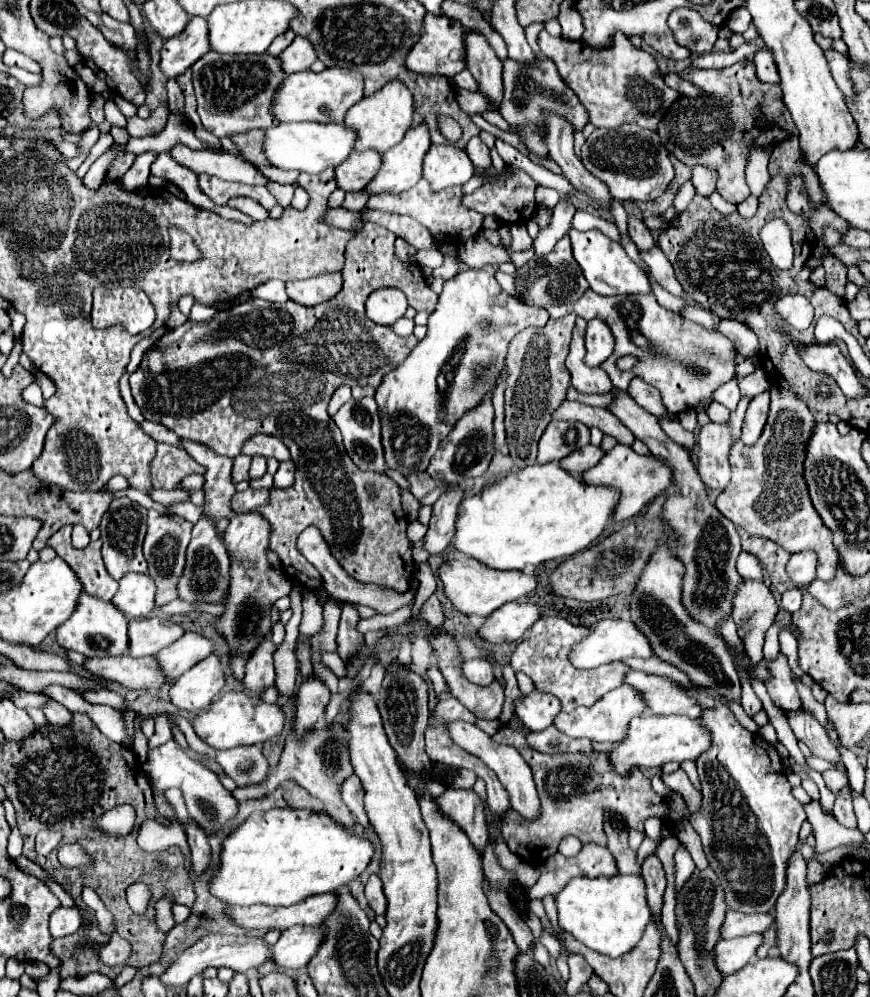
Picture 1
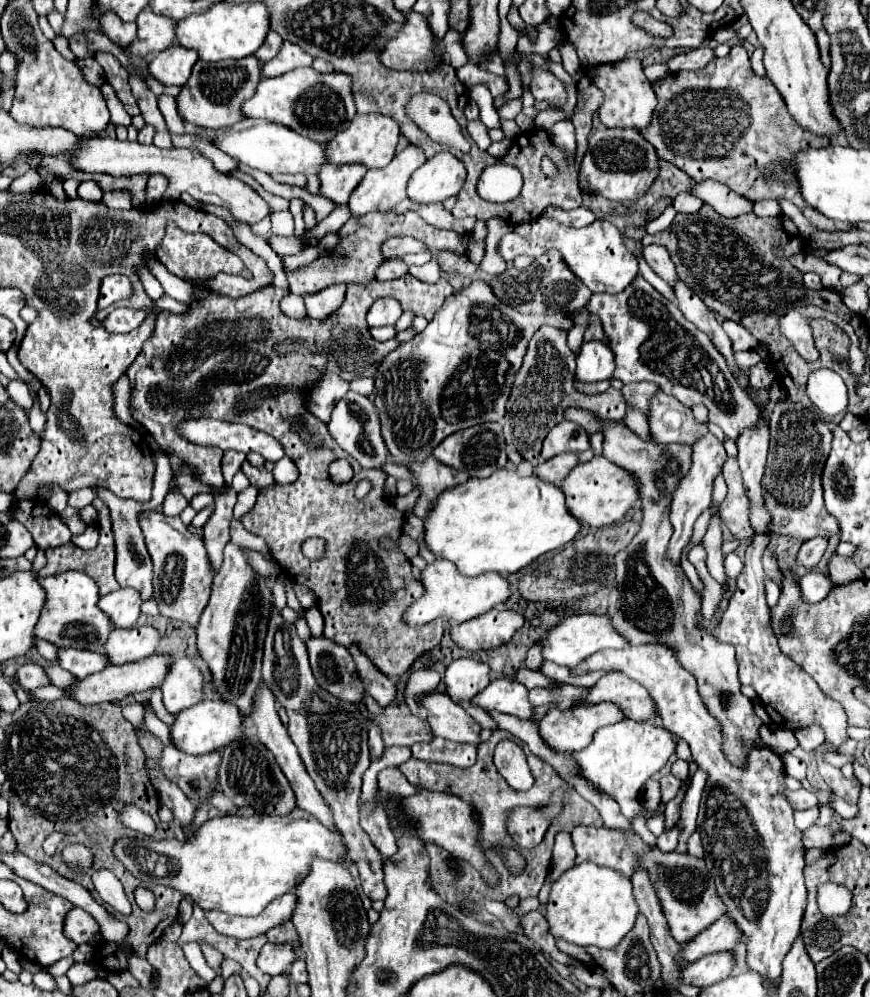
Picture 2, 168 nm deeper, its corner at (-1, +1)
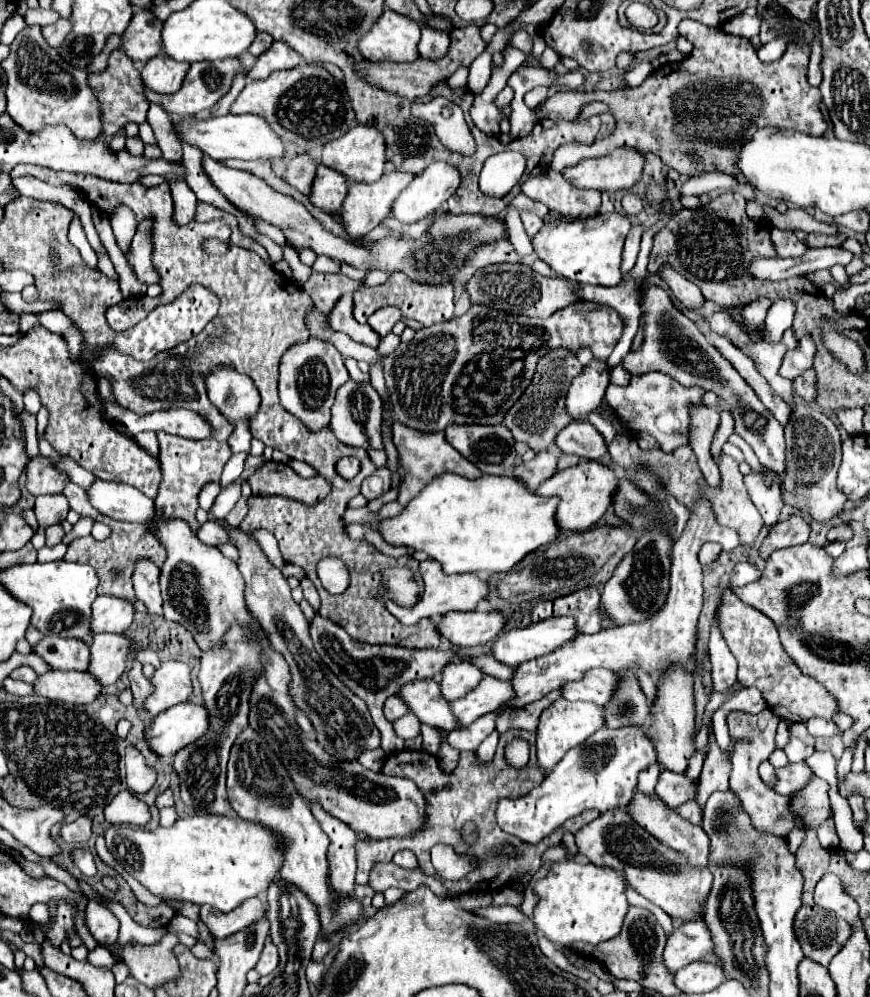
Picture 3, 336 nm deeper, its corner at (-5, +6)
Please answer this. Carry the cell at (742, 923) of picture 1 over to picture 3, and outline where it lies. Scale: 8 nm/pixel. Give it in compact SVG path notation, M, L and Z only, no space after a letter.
M695 920L681 924L667 938L667 946L663 952L665 966L671 972L677 972L689 962L701 960L711 954L713 946L715 944L711 942L711 930L707 930L707 922Z

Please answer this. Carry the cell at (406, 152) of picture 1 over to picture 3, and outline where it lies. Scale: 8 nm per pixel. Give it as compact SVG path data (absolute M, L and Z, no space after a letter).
M389 172L383 174L383 178L379 178L379 182L355 182L355 186L349 186L349 194L343 202L341 208L341 216L345 222L345 230L347 234L351 234L353 238L359 238L367 232L371 232L383 218L387 218L391 214L391 206L395 202L395 198L407 188L407 184L413 180L413 174L403 174L403 172Z

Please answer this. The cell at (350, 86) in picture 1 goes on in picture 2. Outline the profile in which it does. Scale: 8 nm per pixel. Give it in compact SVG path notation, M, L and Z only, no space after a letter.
M299 67L285 75L263 79L255 95L241 105L241 113L245 117L263 117L281 123L315 143L329 143L339 131L345 131L357 115L349 79L351 77L343 73L323 75L311 67Z

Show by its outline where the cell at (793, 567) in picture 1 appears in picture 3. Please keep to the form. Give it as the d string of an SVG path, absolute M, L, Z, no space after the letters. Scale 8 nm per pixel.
M841 524L837 528L831 528L829 534L827 534L827 542L835 542L835 540L847 542L849 538L851 538L851 528L847 524Z

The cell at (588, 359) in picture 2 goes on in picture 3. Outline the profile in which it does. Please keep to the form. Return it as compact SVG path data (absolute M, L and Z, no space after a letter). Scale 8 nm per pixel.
M593 358L583 368L583 372L577 378L573 378L569 392L567 392L569 414L581 420L581 416L587 416L601 404L605 396L605 388L609 384L609 372L611 368L607 360L599 362L599 358Z

